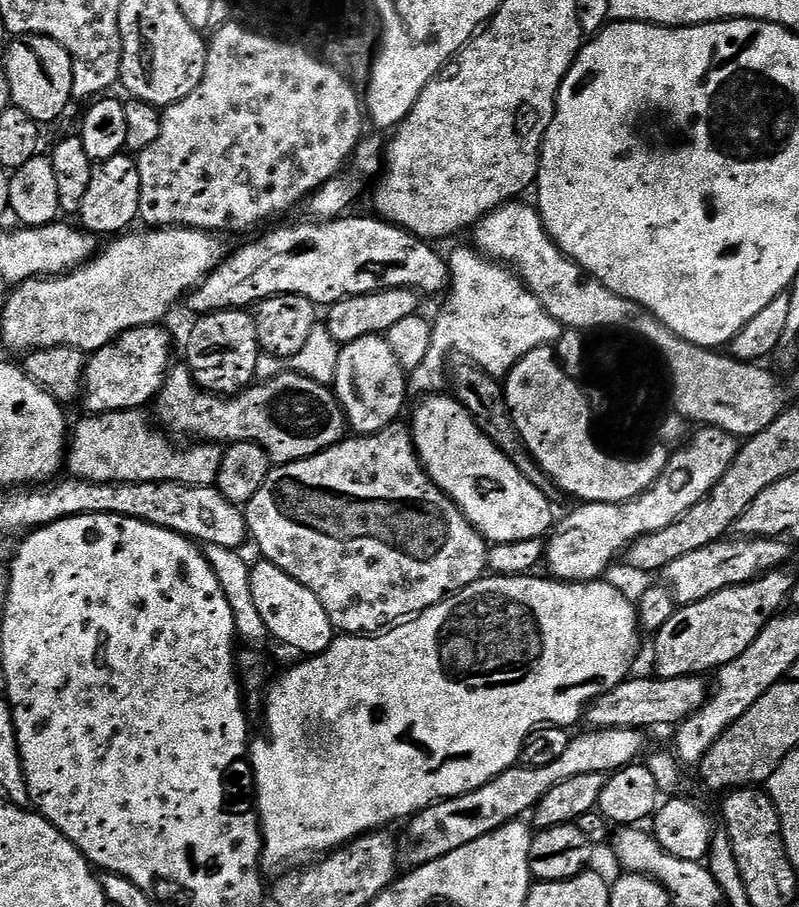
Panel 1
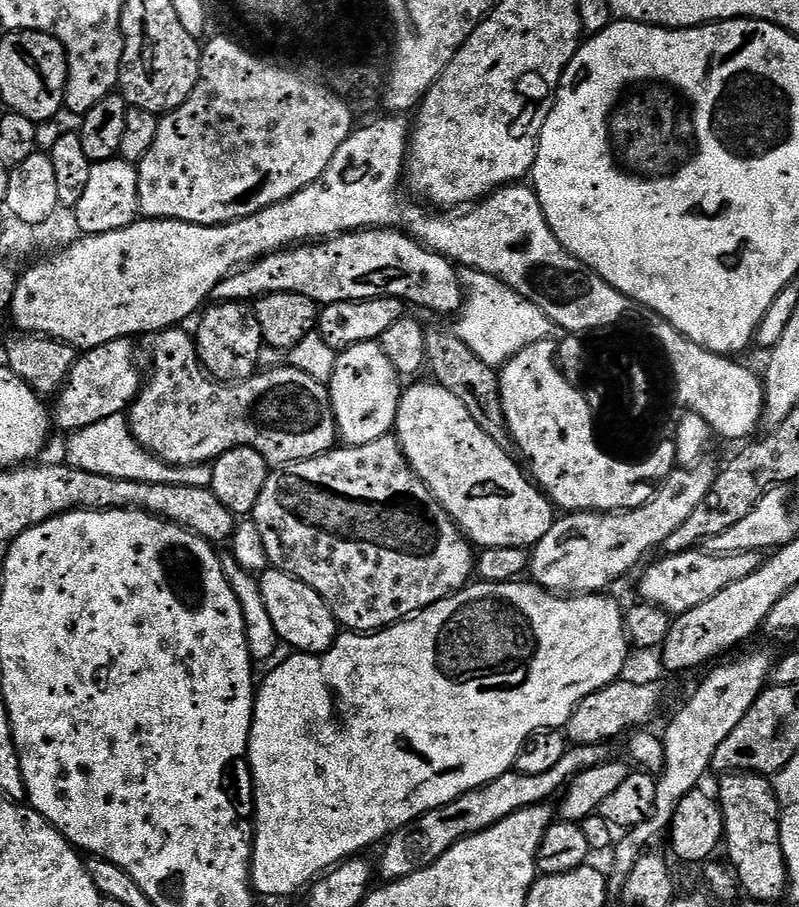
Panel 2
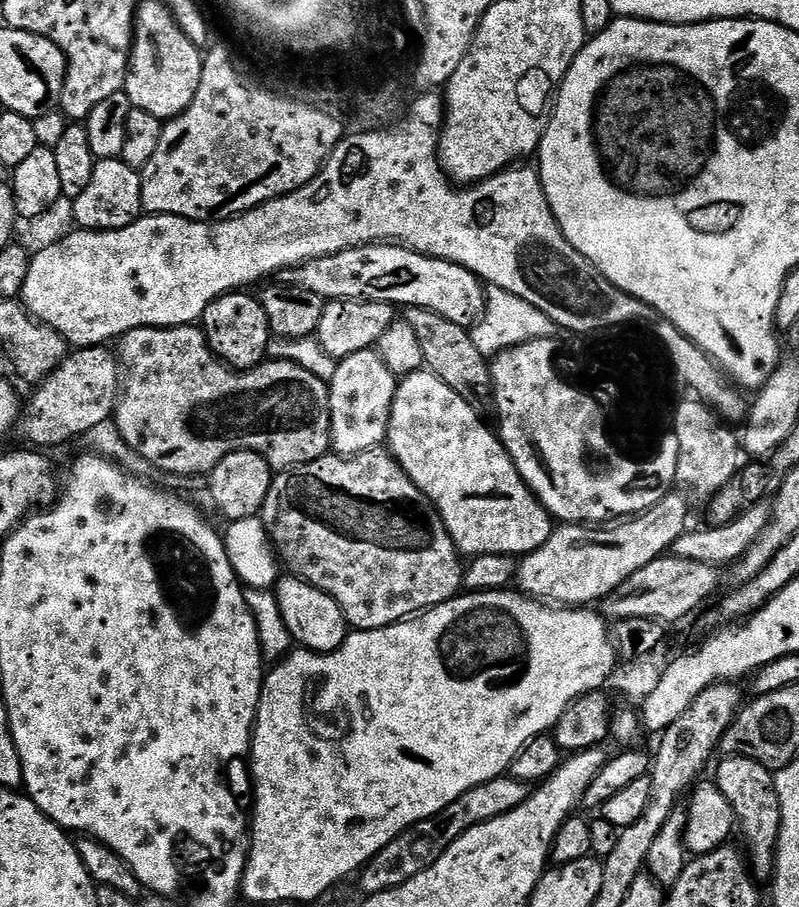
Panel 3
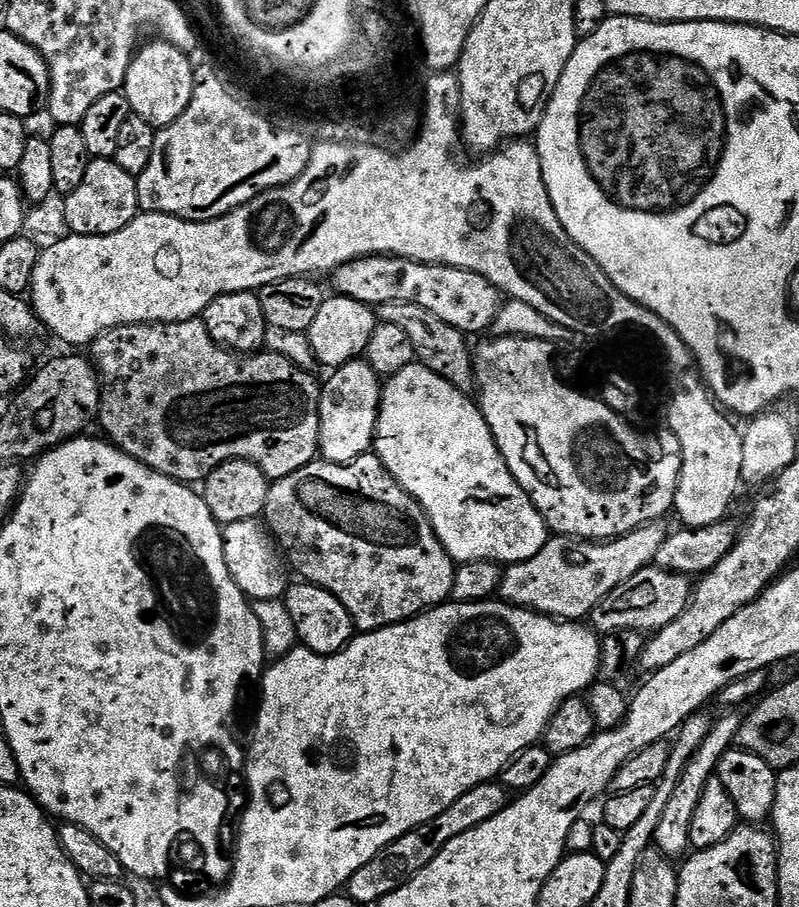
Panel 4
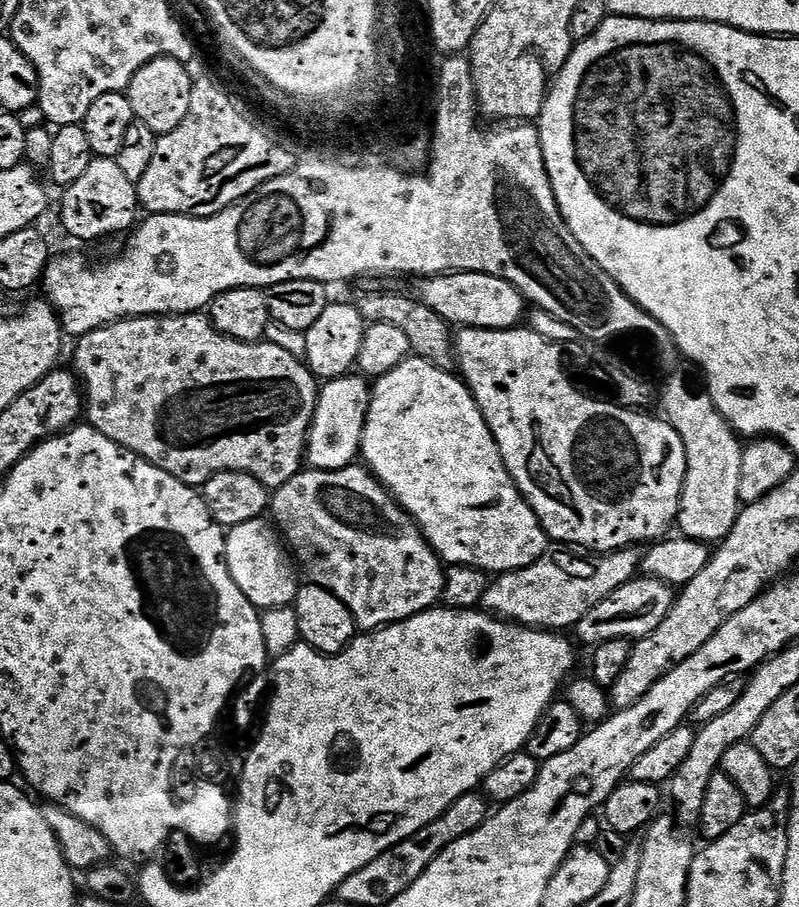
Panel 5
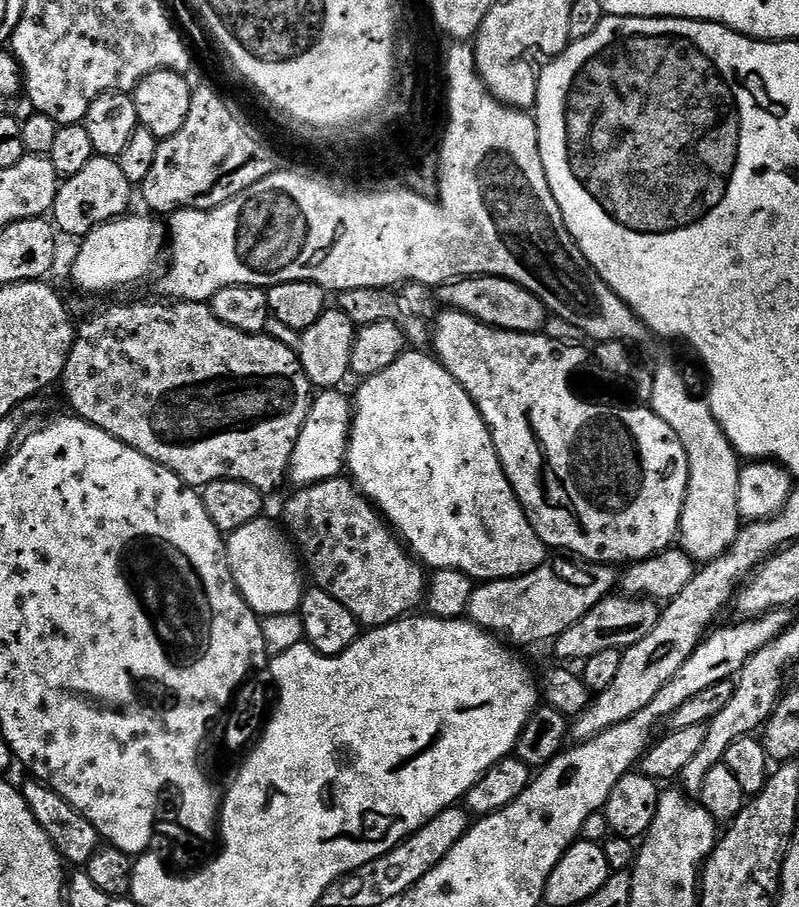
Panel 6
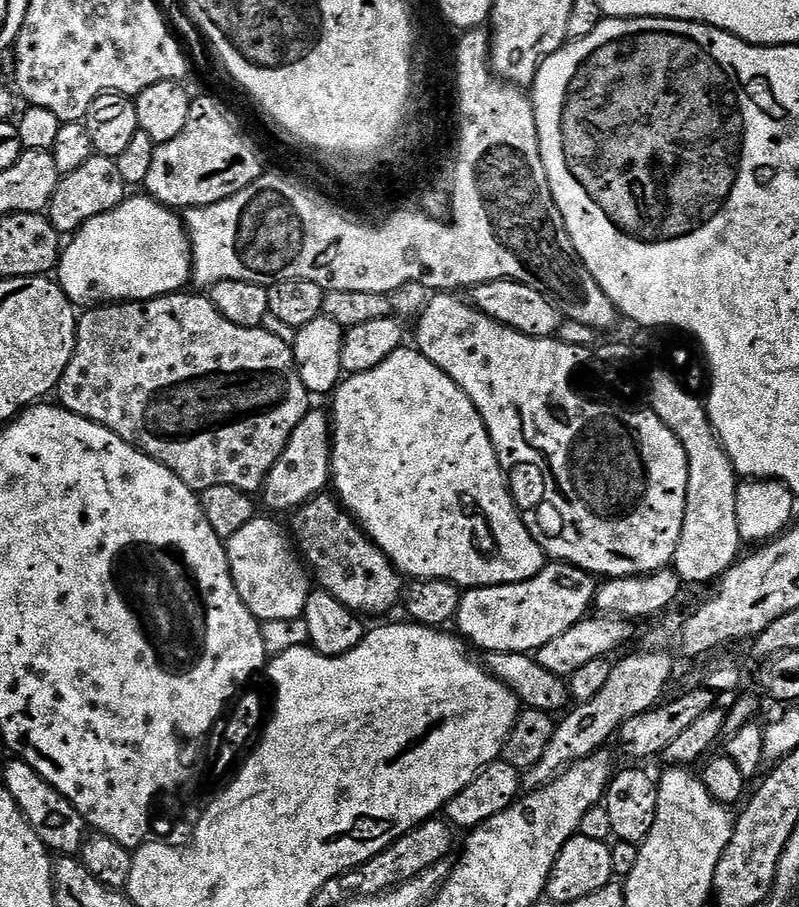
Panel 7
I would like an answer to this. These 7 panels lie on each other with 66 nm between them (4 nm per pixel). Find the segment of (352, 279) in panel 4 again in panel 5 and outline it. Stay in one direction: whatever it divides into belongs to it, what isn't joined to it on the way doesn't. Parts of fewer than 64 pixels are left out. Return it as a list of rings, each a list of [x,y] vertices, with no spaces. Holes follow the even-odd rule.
[[[449,272],[438,276],[425,276],[419,281],[415,295],[434,314],[438,314],[449,326],[502,330],[515,328],[526,309],[524,295],[510,282],[485,272]]]

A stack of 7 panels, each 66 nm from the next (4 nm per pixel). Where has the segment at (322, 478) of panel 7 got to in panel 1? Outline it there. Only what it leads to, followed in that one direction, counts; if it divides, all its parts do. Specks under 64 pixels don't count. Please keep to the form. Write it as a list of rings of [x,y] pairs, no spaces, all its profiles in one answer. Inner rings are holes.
[[[383,335],[367,336],[358,338],[358,342],[350,342],[341,347],[334,391],[344,407],[344,415],[351,431],[353,428],[353,433],[372,436],[384,428],[393,427],[395,420],[392,419],[403,410],[404,395],[410,392],[410,384],[406,379],[404,367],[394,356],[394,350],[388,345],[387,339]]]

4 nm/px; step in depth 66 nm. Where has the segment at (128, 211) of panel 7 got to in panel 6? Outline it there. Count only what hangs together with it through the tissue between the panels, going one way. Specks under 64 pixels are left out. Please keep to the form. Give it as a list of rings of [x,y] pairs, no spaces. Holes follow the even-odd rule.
[[[151,215],[121,216],[109,224],[98,226],[79,241],[76,261],[72,264],[72,280],[84,292],[112,292],[127,284],[136,284],[152,272],[160,256],[162,244],[166,242],[166,228]]]

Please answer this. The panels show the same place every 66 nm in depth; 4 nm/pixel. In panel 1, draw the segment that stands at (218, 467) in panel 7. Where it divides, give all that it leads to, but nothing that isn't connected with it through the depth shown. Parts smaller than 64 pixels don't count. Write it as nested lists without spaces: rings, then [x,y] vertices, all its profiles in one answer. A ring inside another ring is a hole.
[[[176,366],[169,371],[168,381],[154,401],[155,408],[160,415],[159,423],[164,423],[163,427],[169,433],[189,436],[192,439],[189,441],[207,442],[213,446],[256,443],[268,452],[270,460],[277,465],[293,464],[296,460],[305,460],[314,454],[325,452],[326,449],[339,444],[346,436],[344,407],[335,391],[327,384],[319,384],[308,376],[301,376],[299,372],[283,372],[273,380],[253,383],[251,388],[237,392],[234,396],[217,396],[215,392],[206,392],[198,387],[187,366]]]

